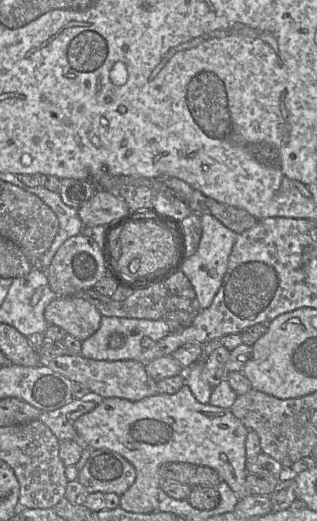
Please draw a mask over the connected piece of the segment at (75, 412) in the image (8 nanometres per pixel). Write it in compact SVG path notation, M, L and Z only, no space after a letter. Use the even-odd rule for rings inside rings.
M95 397L72 399L62 407L52 411L42 411L38 420L44 423L60 441L78 441L75 421L92 411L98 403Z

